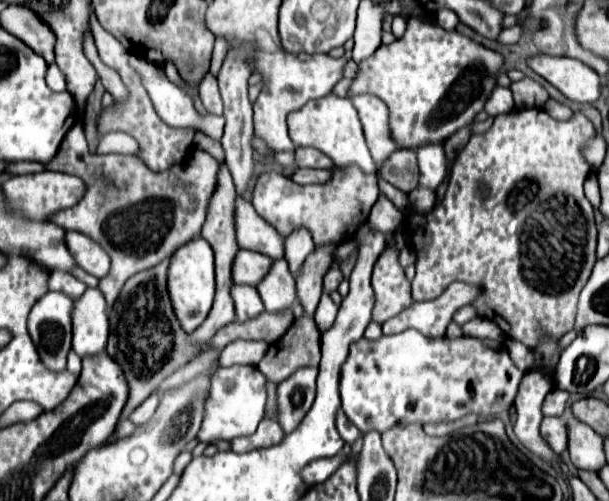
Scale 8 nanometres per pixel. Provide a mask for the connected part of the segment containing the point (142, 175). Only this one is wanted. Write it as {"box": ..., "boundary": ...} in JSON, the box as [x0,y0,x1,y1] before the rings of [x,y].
{"box":[47,124,221,306],"boundary":[[[75,124],[69,130],[69,136],[65,136],[57,156],[47,164],[47,168],[57,170],[57,172],[67,172],[67,174],[77,174],[87,182],[87,192],[81,198],[81,202],[73,208],[57,212],[53,216],[53,222],[63,226],[65,230],[77,230],[77,232],[91,236],[109,252],[111,272],[101,280],[99,290],[103,286],[103,296],[107,304],[113,306],[127,278],[131,278],[133,274],[141,270],[153,268],[155,264],[171,256],[181,244],[187,244],[189,240],[201,234],[201,226],[207,216],[209,200],[217,188],[217,172],[221,164],[211,154],[203,150],[193,150],[183,166],[173,166],[171,170],[157,174],[157,172],[151,172],[137,156],[123,156],[123,154],[103,154],[101,156],[101,154],[87,152],[87,140],[83,134],[83,126]]]}

